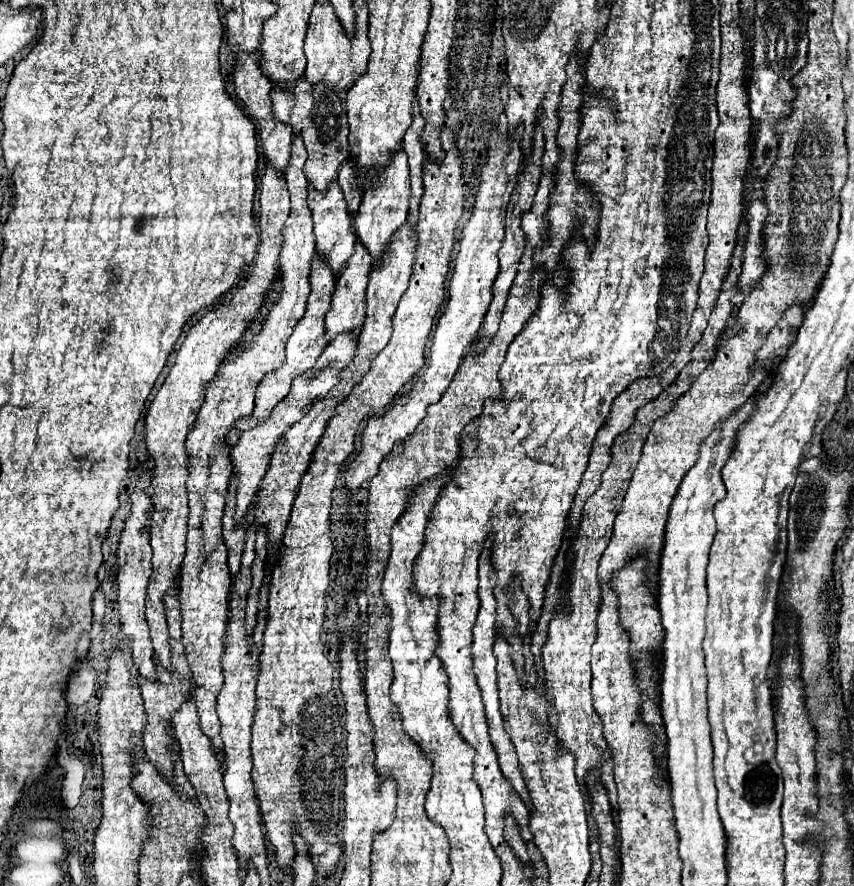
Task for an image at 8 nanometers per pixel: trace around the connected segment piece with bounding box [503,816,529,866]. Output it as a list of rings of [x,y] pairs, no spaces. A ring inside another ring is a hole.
[[[507,816],[507,818],[503,820],[503,836],[505,836],[505,842],[513,848],[515,856],[519,858],[519,862],[521,862],[523,866],[527,866],[527,864],[529,864],[527,846],[525,846],[525,842],[521,840],[521,834],[519,834],[519,824],[517,824],[517,820],[515,820],[513,816]]]

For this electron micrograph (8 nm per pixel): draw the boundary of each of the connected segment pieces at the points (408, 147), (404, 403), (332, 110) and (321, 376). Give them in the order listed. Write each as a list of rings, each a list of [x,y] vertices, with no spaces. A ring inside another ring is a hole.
[[[415,100],[411,112],[413,112],[413,124],[407,130],[407,136],[403,138],[403,150],[409,158],[409,172],[411,172],[411,204],[409,204],[407,224],[409,224],[409,228],[415,228],[417,216],[419,216],[419,202],[421,202],[421,196],[423,196],[423,160],[425,160],[425,152],[423,152],[421,142],[419,142],[419,132],[423,130],[425,120],[419,112],[417,100]]]
[[[495,132],[491,134],[491,144],[487,152],[487,166],[481,172],[481,184],[475,198],[473,214],[463,228],[461,238],[461,250],[455,260],[453,276],[449,280],[449,302],[443,310],[443,314],[437,320],[437,328],[433,334],[433,346],[429,352],[429,362],[417,376],[413,388],[403,394],[385,414],[373,416],[367,420],[367,428],[363,432],[363,446],[361,452],[355,456],[355,460],[347,466],[345,472],[345,484],[355,494],[361,484],[367,478],[373,478],[379,470],[381,460],[393,450],[395,442],[401,442],[405,436],[409,436],[417,424],[425,418],[427,406],[435,404],[447,386],[451,384],[461,358],[465,356],[471,340],[479,332],[485,312],[491,304],[491,288],[499,274],[499,248],[503,244],[503,230],[505,230],[505,210],[509,203],[511,193],[517,184],[520,173],[523,154],[521,152],[519,134],[510,136],[508,133]]]
[[[303,78],[283,92],[281,88],[271,90],[271,102],[273,102],[273,116],[279,122],[285,122],[293,128],[293,134],[299,136],[307,148],[307,162],[305,162],[305,176],[309,186],[313,186],[317,192],[325,194],[329,184],[337,180],[341,164],[347,160],[347,134],[349,134],[349,124],[347,116],[343,112],[341,98],[331,92],[331,88],[323,88],[323,84],[311,86]]]
[[[337,336],[335,342],[331,342],[325,352],[319,356],[317,364],[313,366],[313,372],[315,376],[311,376],[311,380],[307,380],[307,372],[299,378],[293,380],[293,388],[289,390],[289,394],[277,404],[277,408],[271,412],[271,416],[267,420],[261,420],[257,422],[251,430],[243,432],[239,444],[235,448],[231,448],[231,462],[235,466],[235,474],[239,474],[239,486],[237,486],[237,514],[235,514],[235,520],[241,520],[249,508],[249,504],[253,502],[255,498],[255,492],[259,488],[259,482],[263,480],[265,472],[267,472],[267,466],[269,466],[269,460],[273,456],[273,450],[275,450],[275,444],[279,442],[279,436],[283,436],[283,432],[295,424],[297,420],[301,420],[307,412],[307,408],[311,408],[311,404],[315,404],[315,400],[323,398],[337,382],[339,382],[339,372],[341,368],[345,368],[353,356],[355,356],[355,344],[357,344],[357,338],[353,336]]]

